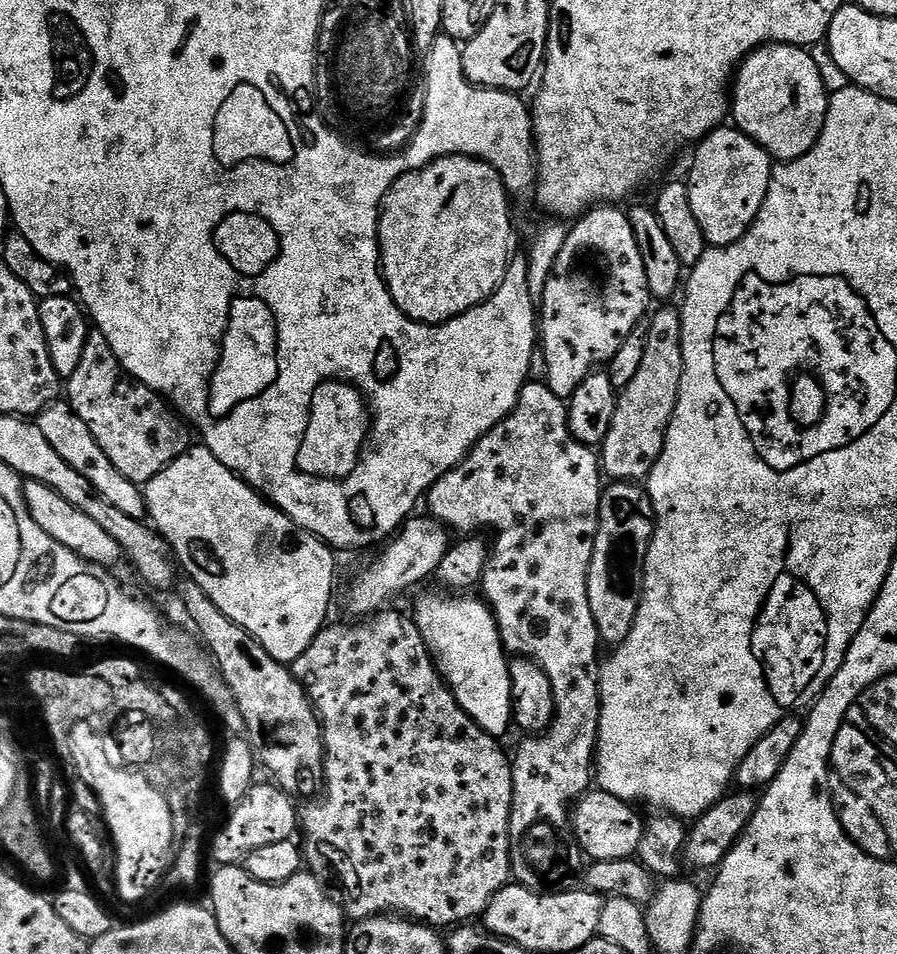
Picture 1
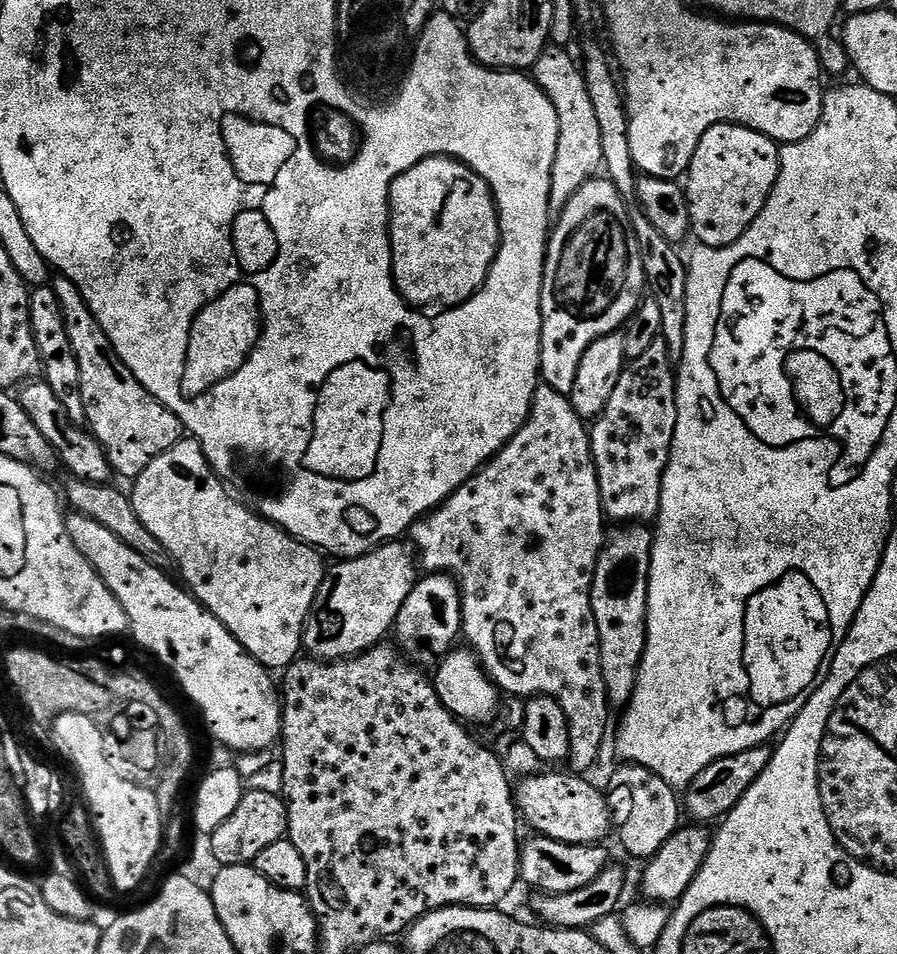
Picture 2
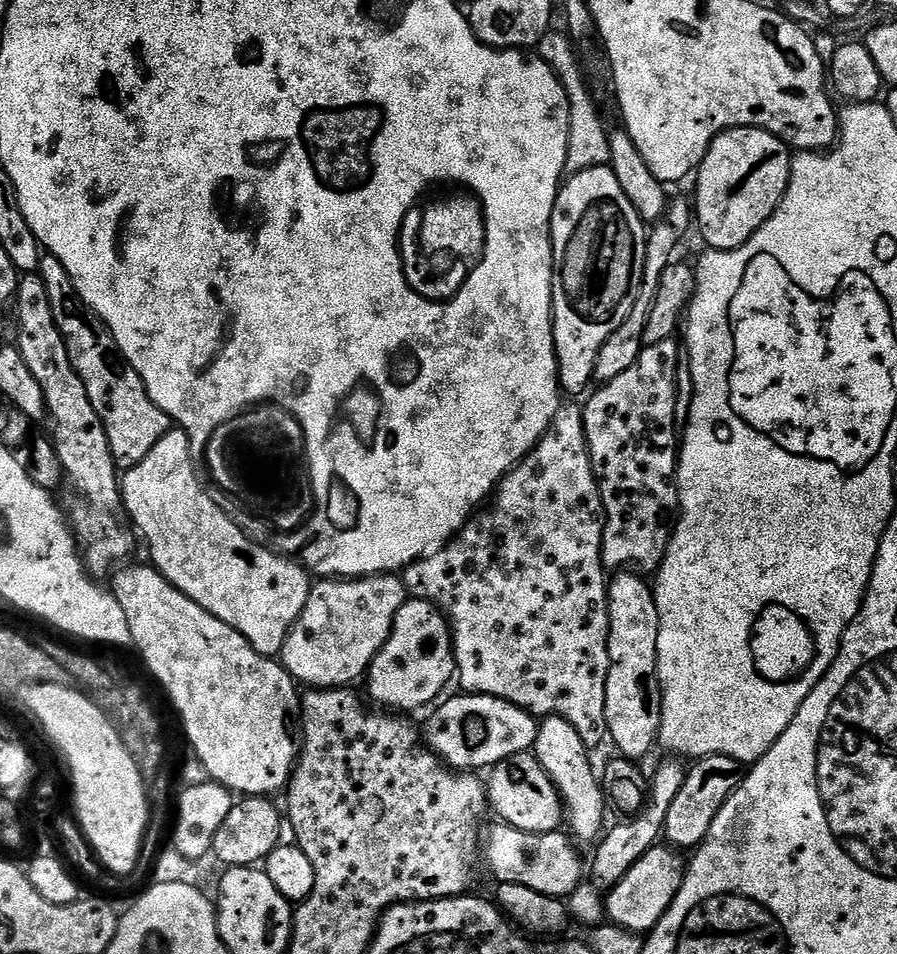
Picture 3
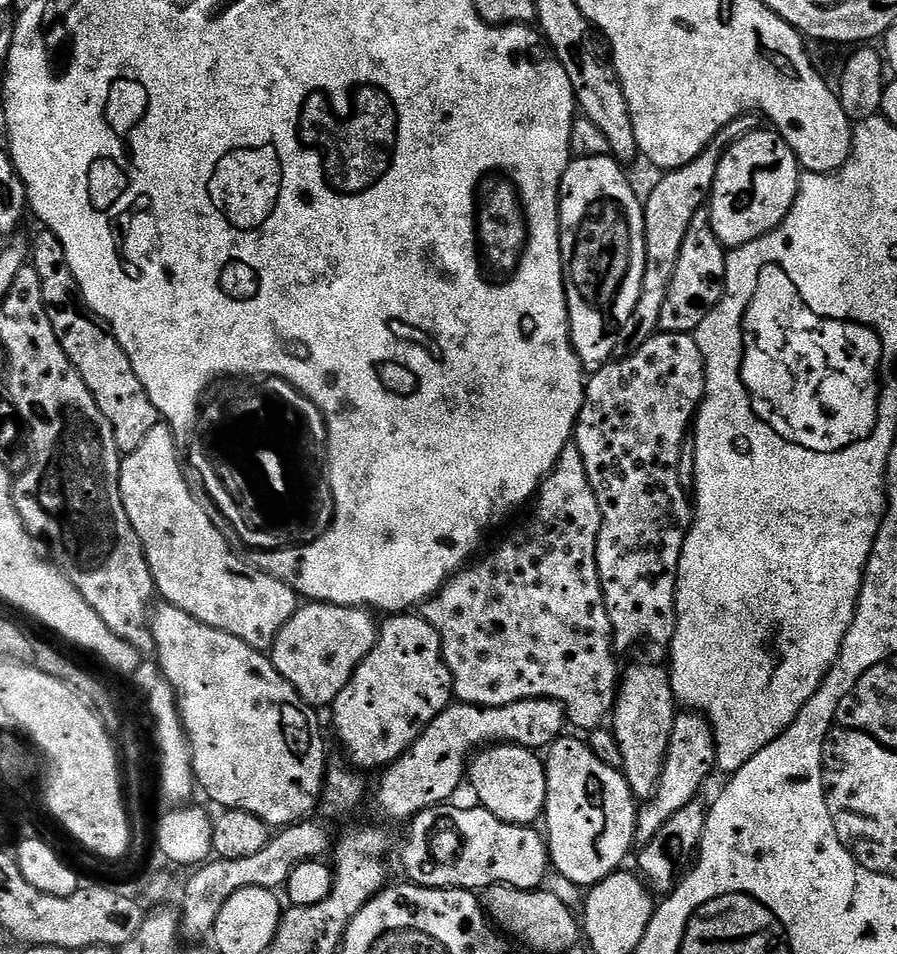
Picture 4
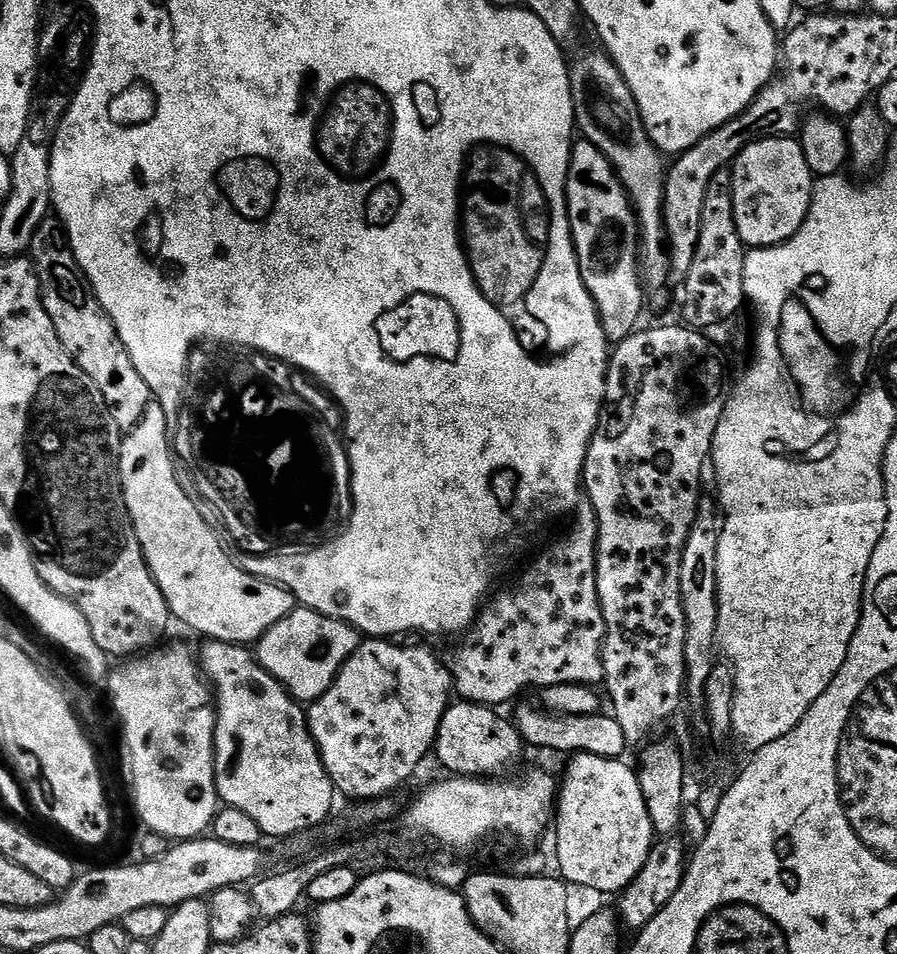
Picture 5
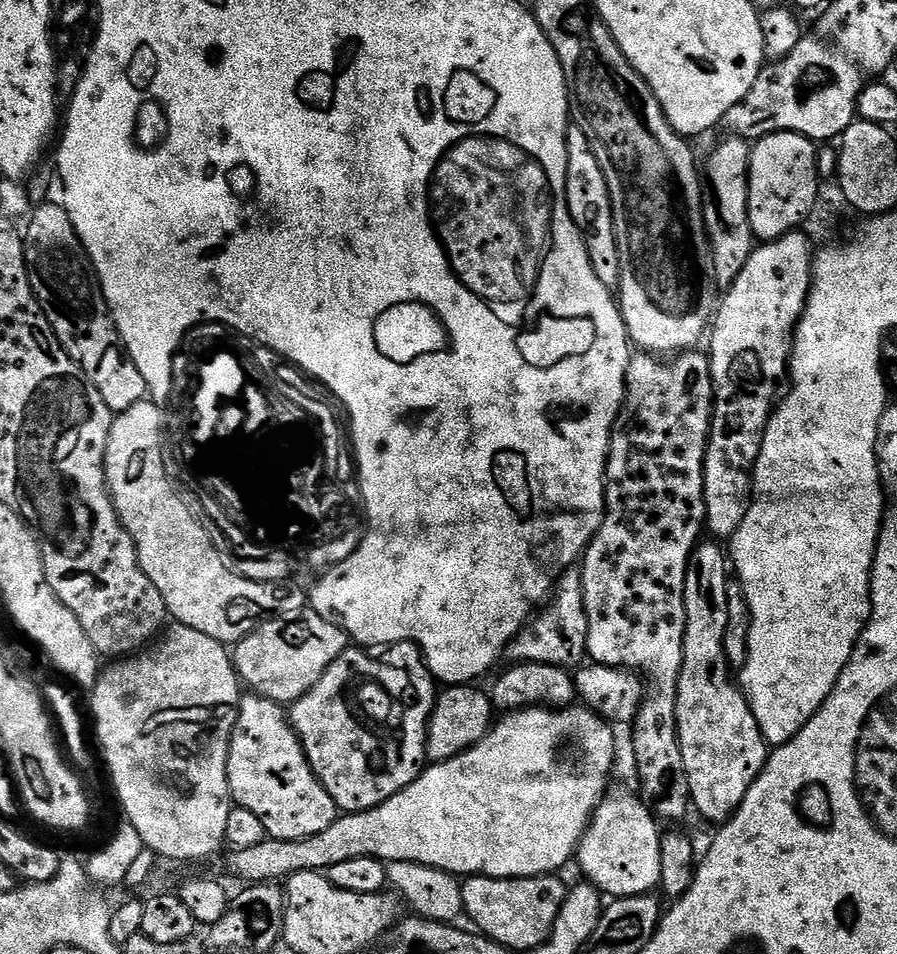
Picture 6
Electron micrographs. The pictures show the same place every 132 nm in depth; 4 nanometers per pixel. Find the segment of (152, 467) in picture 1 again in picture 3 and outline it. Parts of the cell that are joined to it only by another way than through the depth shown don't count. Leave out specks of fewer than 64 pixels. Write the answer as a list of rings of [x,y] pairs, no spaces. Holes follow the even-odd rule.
[[[44,254],[40,258],[38,274],[42,282],[46,282],[50,310],[54,310],[58,334],[62,334],[62,342],[66,342],[66,354],[70,354],[70,362],[78,378],[82,378],[82,386],[86,386],[90,406],[94,406],[98,418],[102,418],[117,469],[138,466],[138,462],[142,462],[142,458],[146,458],[146,454],[150,454],[150,450],[154,450],[154,446],[158,446],[158,442],[162,442],[164,435],[174,427],[172,419],[150,398],[142,378],[121,356],[102,318],[84,305],[70,274],[66,274],[66,266],[62,266],[58,258]]]

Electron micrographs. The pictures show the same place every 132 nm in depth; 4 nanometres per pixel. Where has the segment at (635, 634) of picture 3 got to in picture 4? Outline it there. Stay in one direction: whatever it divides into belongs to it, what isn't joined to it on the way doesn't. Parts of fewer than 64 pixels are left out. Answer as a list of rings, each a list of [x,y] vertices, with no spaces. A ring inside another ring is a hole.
[[[636,664],[625,676],[623,673],[618,684],[616,707],[610,713],[610,731],[622,754],[619,767],[637,801],[649,800],[656,792],[677,715],[678,701],[672,693],[672,678],[667,667]]]

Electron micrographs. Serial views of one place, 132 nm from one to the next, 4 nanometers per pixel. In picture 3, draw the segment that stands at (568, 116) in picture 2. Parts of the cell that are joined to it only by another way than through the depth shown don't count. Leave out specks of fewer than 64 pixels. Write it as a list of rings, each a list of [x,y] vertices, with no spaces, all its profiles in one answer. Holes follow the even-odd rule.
[[[549,30],[536,47],[537,55],[546,61],[558,74],[563,89],[566,90],[567,102],[570,103],[570,133],[567,143],[565,173],[572,175],[584,169],[605,167],[609,160],[609,131],[606,130],[596,108],[596,104],[586,86],[584,74],[573,47],[570,36],[563,31]]]

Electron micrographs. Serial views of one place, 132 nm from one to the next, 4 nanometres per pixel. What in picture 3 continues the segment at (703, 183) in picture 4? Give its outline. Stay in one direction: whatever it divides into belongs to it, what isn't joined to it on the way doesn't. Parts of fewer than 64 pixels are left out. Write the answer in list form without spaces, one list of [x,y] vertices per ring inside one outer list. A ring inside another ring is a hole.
[[[673,199],[669,203],[668,211],[664,213],[664,218],[651,225],[646,242],[646,262],[642,274],[642,286],[638,286],[638,298],[630,314],[626,314],[626,322],[622,322],[622,326],[618,326],[618,330],[614,330],[614,334],[610,334],[610,338],[606,338],[606,342],[602,342],[598,350],[598,358],[594,362],[594,380],[597,385],[608,384],[614,378],[618,378],[618,374],[626,374],[626,370],[634,366],[638,354],[645,348],[642,342],[642,330],[646,326],[646,318],[650,318],[650,306],[654,306],[654,294],[658,294],[658,282],[670,261],[675,257],[672,255],[675,254],[676,247],[680,244],[680,235],[688,227],[691,229],[693,224],[693,205],[689,201],[687,204],[684,200]]]

